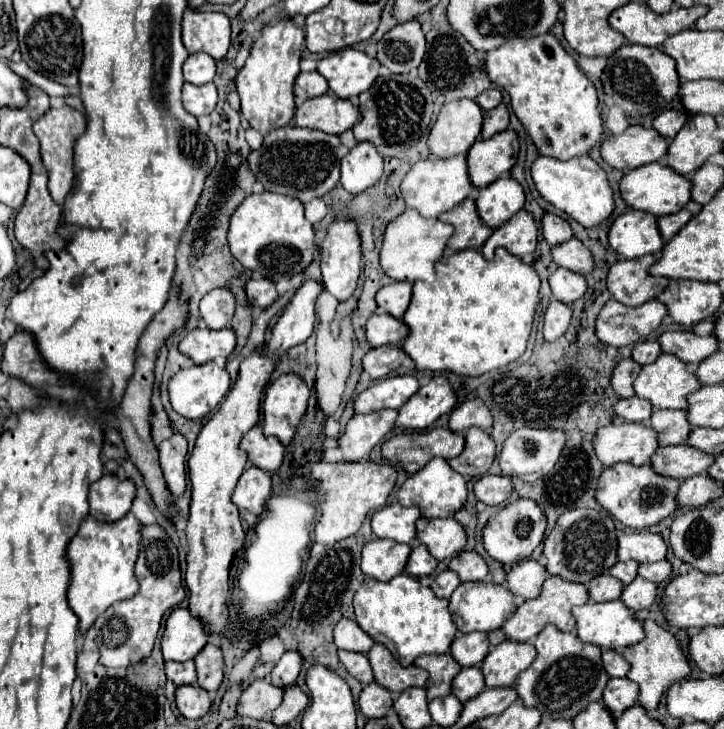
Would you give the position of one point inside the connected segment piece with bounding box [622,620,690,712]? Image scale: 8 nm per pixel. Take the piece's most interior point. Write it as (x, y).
(657, 661)

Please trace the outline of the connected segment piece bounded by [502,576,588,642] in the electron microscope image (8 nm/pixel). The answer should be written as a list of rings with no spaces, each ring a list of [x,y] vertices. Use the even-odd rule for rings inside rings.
[[[548,576],[542,584],[542,592],[540,596],[532,598],[532,600],[526,600],[522,606],[518,606],[518,610],[514,612],[514,616],[502,626],[506,638],[510,640],[516,640],[516,642],[532,642],[538,632],[546,626],[546,624],[554,624],[558,630],[562,632],[572,632],[576,630],[576,620],[572,616],[572,608],[574,606],[582,606],[586,604],[588,600],[588,590],[586,586],[582,584],[576,584],[576,582],[566,582],[566,580],[560,580],[558,576]]]

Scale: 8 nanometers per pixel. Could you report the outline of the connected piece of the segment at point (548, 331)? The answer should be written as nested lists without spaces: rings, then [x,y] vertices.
[[[552,298],[544,312],[544,338],[546,340],[560,338],[570,324],[570,316],[572,316],[572,308]]]

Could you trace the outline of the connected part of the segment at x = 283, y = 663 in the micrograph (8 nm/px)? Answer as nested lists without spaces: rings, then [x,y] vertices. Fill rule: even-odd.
[[[294,650],[284,652],[282,658],[278,660],[278,664],[274,666],[274,670],[270,672],[270,682],[278,688],[286,688],[296,682],[300,668],[302,668],[302,656]]]

